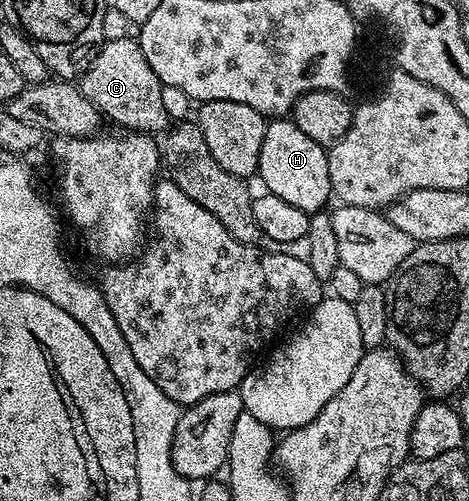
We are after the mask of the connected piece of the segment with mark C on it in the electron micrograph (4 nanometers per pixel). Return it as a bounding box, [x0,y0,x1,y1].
[78,36,170,135]

